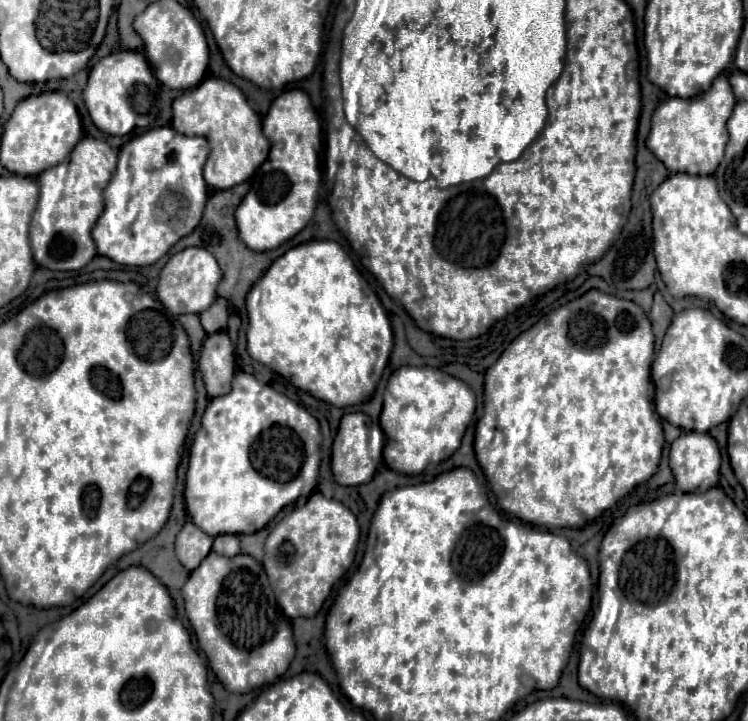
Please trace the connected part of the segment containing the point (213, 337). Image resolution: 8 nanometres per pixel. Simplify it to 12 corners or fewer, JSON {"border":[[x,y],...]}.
{"border":[[226,332],[204,340],[198,370],[210,398],[230,392],[234,348]]}

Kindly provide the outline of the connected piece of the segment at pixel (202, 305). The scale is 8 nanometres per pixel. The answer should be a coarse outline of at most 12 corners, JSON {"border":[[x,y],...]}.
{"border":[[208,250],[162,268],[156,294],[174,316],[200,314],[222,278]]}

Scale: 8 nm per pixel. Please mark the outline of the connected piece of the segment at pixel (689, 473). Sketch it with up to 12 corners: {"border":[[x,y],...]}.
{"border":[[684,432],[672,442],[678,492],[706,492],[720,478],[710,434]]}

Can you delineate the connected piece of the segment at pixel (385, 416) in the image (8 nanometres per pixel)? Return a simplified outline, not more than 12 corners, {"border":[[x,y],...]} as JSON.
{"border":[[430,366],[388,380],[384,462],[420,474],[450,458],[472,388]]}

